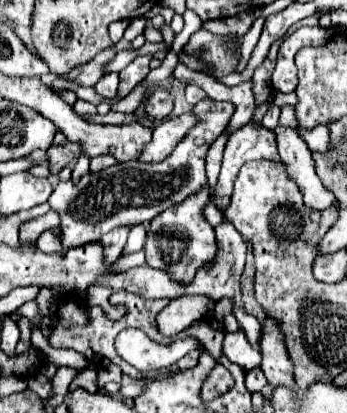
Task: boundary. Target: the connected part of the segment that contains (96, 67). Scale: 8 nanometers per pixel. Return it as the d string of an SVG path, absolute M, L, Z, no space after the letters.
M114 47L102 49L92 61L76 67L66 77L72 79L74 83L80 83L80 85L96 85L96 81L104 75L104 65L108 65L108 61L112 61L112 57L116 57Z

